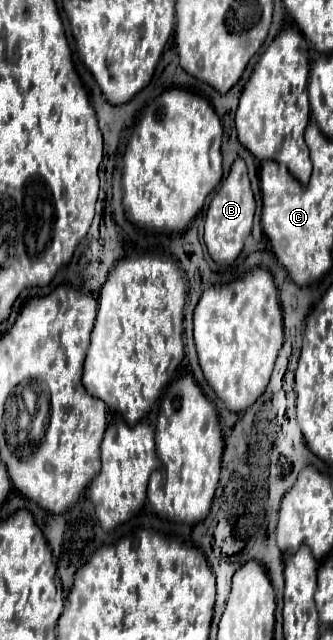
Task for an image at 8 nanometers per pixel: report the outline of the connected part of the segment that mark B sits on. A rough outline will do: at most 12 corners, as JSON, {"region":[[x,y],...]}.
{"region":[[241,157],[213,195],[205,243],[235,261],[251,233],[253,199]]}

